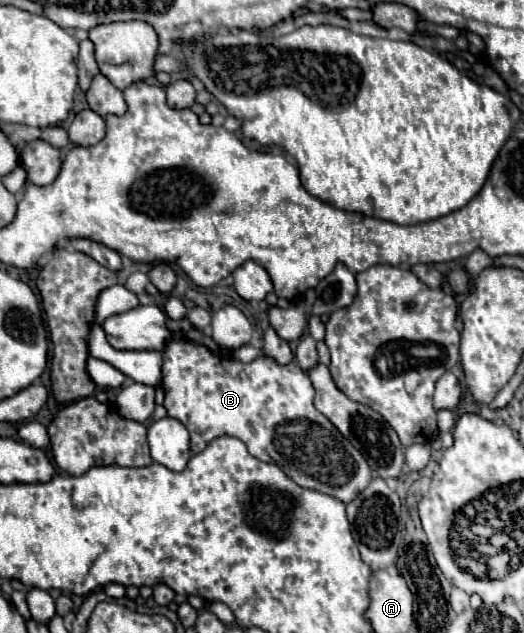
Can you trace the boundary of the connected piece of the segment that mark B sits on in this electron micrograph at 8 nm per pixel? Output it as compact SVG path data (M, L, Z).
M175 338L163 350L163 388L163 406L171 418L187 426L193 454L203 452L205 446L219 436L235 436L247 444L255 458L265 460L263 454L267 454L295 484L335 496L345 504L355 500L371 482L371 468L363 454L329 422L327 416L315 408L315 388L309 376L301 372L297 362L281 366L269 356L259 356L253 362L243 364L233 358L217 356L205 346L193 344L191 340Z

